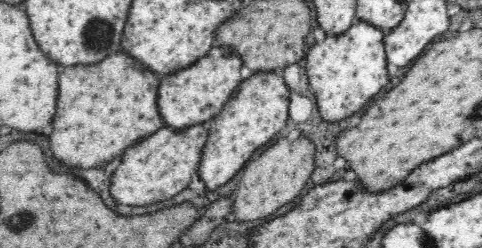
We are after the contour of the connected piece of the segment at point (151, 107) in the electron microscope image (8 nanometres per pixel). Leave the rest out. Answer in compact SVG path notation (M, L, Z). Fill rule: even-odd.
M113 52L97 64L75 64L61 68L59 78L59 106L53 118L53 134L51 146L57 158L65 160L73 166L97 166L113 160L113 156L121 154L141 136L153 134L155 130L166 124L158 105L159 76L143 66L137 58L125 52Z

